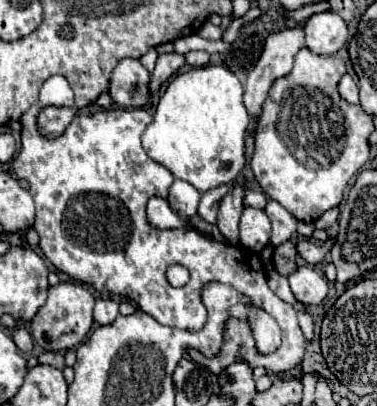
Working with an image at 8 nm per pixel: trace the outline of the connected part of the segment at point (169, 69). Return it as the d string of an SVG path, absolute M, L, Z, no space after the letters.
M159 54L157 58L157 64L155 64L155 70L151 74L151 84L149 84L149 90L151 94L157 94L161 84L165 80L169 80L181 66L185 64L185 58L181 54Z

